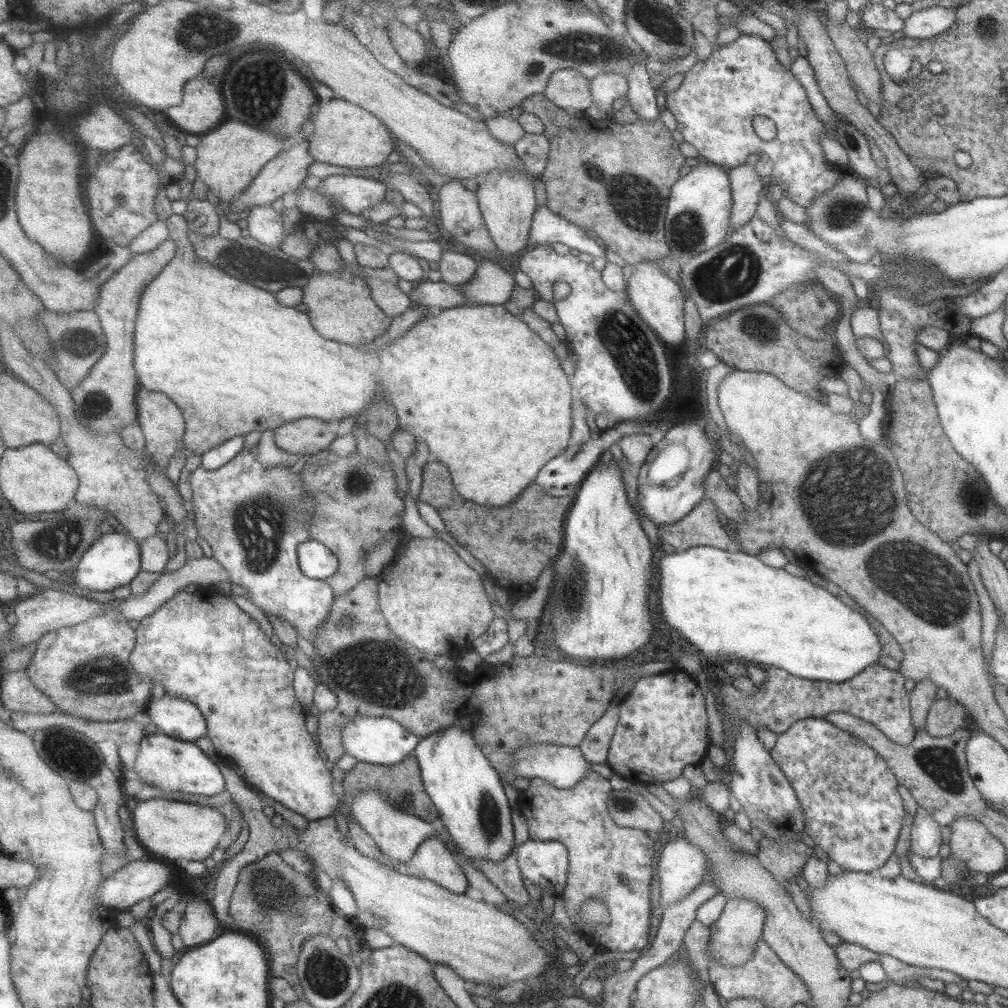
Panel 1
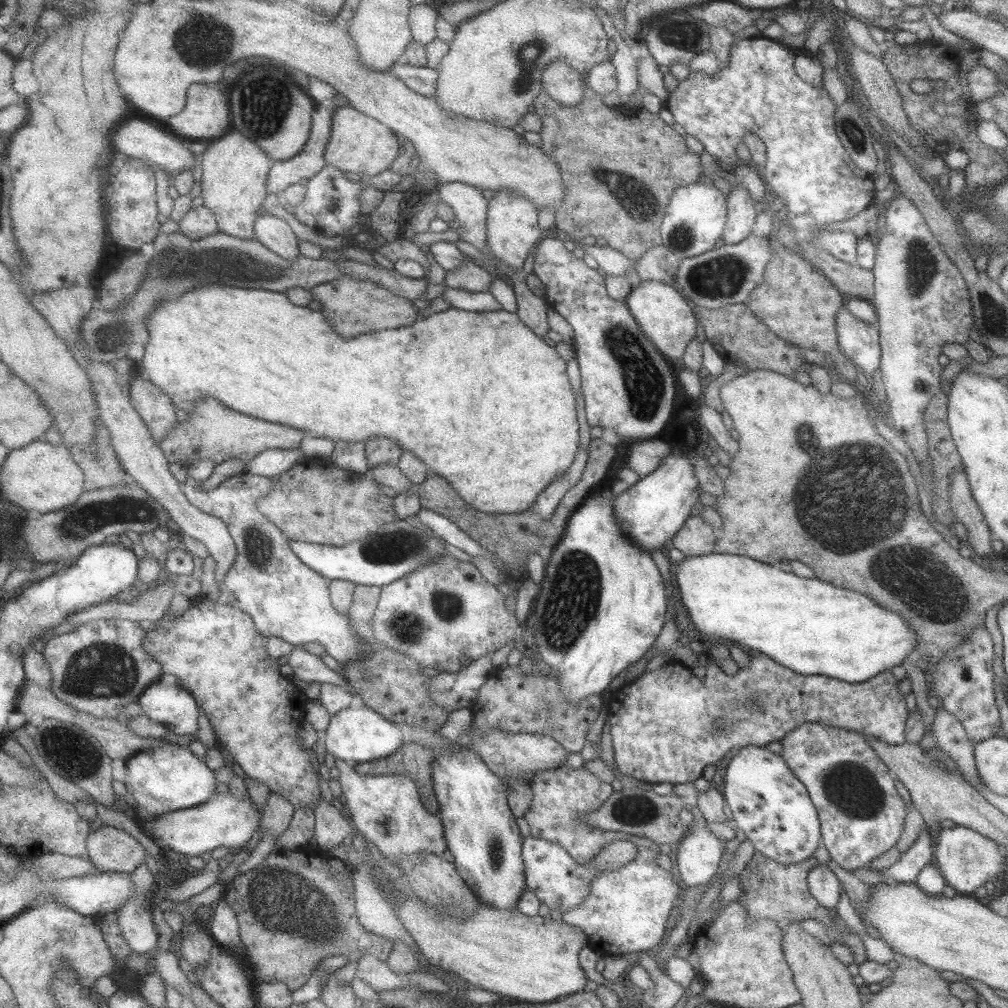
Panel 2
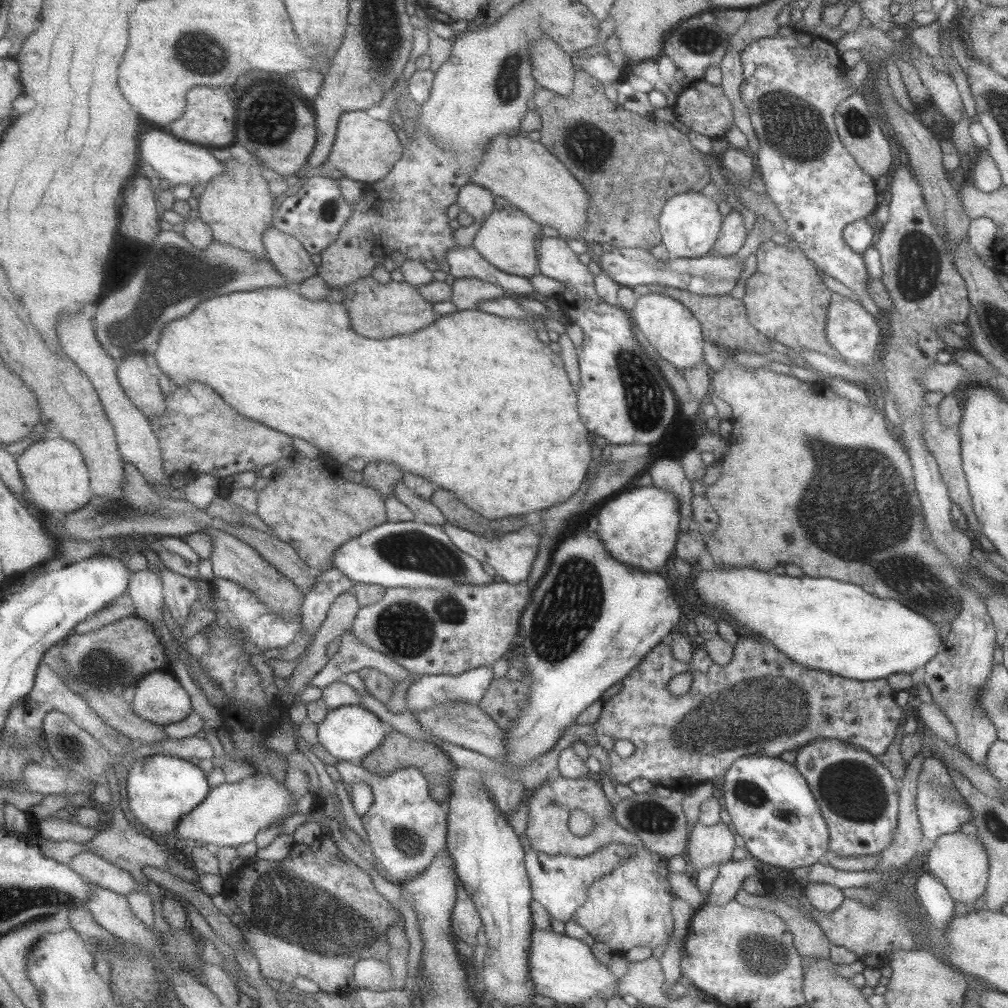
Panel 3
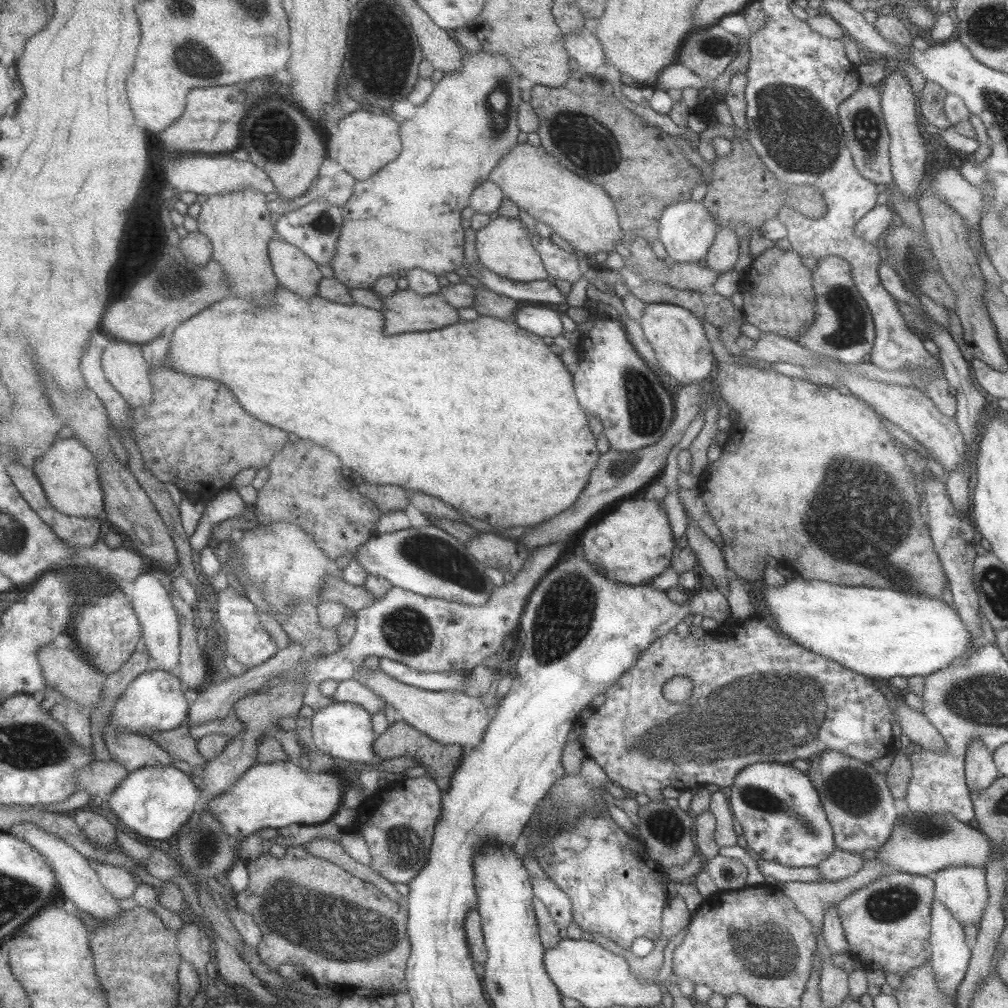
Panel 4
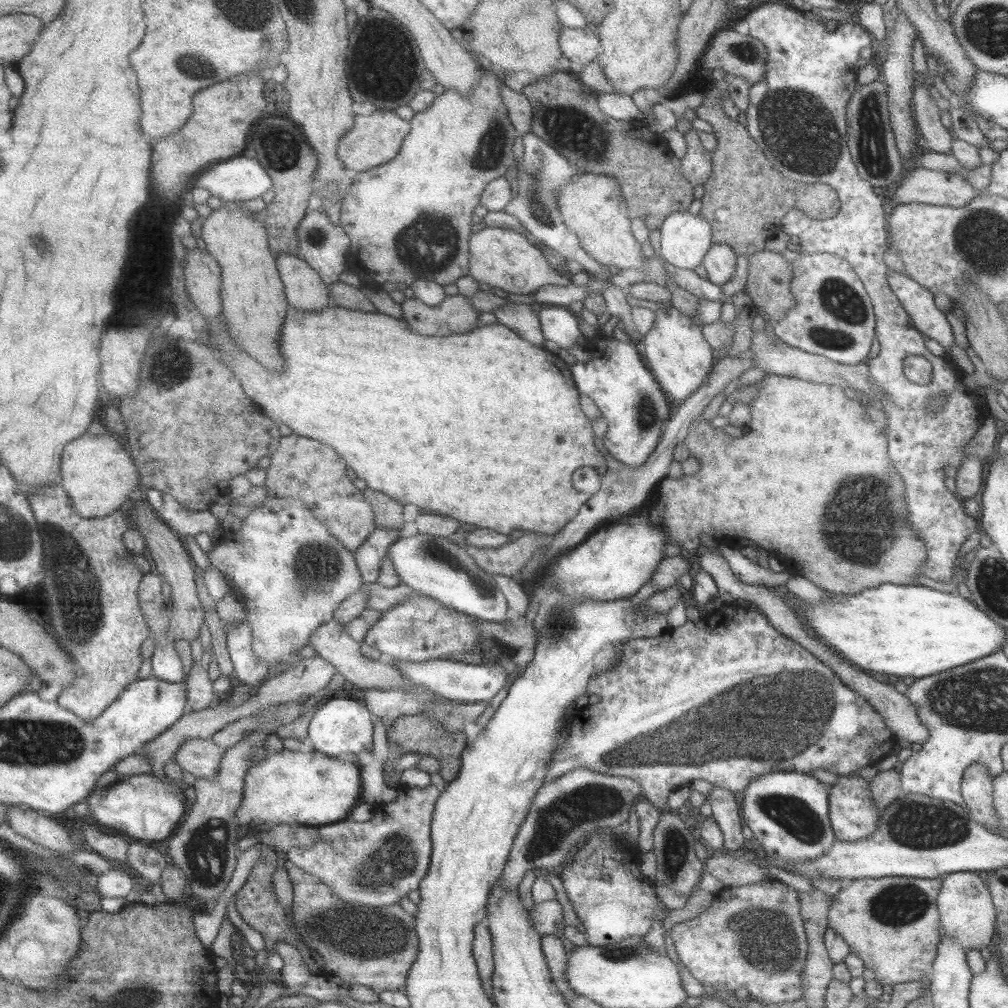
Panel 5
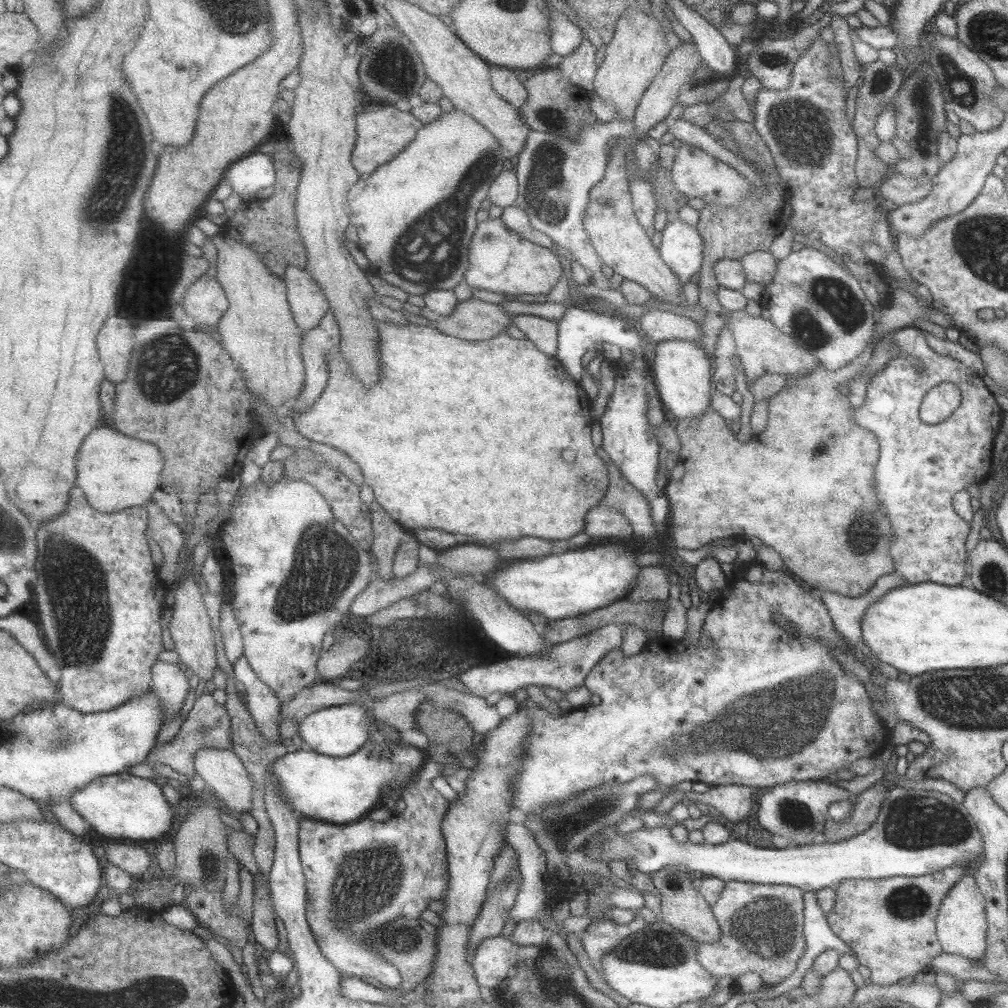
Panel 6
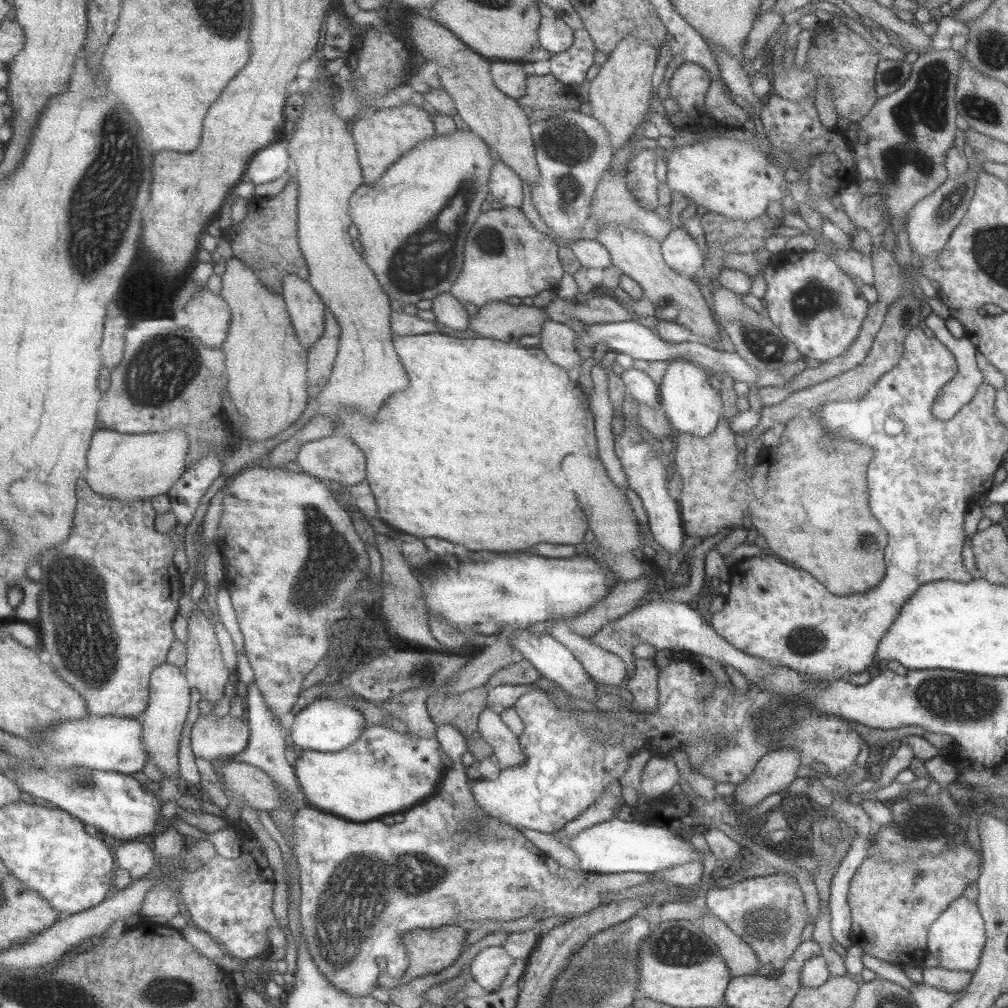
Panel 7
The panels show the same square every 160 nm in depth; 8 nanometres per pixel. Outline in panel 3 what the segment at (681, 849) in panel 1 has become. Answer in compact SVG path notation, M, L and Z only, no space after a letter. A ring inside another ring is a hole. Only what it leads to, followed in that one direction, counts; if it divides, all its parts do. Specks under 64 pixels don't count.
M723 820L713 826L697 822L690 833L686 848L687 860L697 873L703 868L731 860L735 848L734 836Z

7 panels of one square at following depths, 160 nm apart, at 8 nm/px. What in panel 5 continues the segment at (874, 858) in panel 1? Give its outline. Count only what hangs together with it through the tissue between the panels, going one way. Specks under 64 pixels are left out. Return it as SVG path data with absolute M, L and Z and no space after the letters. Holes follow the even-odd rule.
M857 773L838 776L837 783L830 786L828 790L828 819L837 841L863 840L872 832L875 832L879 824L879 817L882 811L878 811L874 805L869 787L869 781L859 778Z

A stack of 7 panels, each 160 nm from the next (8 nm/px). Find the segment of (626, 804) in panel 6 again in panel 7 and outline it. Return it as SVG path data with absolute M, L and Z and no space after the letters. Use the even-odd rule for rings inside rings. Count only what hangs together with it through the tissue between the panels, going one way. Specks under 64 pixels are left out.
M657 755L645 764L640 775L640 787L653 800L660 800L677 784L678 779L678 770L671 756Z

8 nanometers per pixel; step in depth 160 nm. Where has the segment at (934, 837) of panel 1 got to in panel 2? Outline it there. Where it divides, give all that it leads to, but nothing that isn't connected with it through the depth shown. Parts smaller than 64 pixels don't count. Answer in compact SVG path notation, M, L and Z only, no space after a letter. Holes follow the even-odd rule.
M928 826L923 827L918 834L915 842L901 854L901 858L895 864L878 870L885 876L884 882L914 882L921 868L932 861L933 847L929 844Z

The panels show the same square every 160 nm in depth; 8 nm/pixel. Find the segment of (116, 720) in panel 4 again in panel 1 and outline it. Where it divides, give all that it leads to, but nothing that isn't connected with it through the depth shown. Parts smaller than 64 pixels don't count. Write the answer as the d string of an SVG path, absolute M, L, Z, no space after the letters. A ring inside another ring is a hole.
M168 694L158 700L151 698L145 713L158 732L173 739L194 743L207 733L205 720L196 706Z

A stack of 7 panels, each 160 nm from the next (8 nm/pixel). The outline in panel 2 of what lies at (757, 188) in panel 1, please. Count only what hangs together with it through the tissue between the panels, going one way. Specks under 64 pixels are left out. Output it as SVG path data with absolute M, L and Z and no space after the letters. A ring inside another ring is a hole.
M741 182L730 186L726 196L726 211L726 222L719 243L738 244L750 236L755 217L759 212Z

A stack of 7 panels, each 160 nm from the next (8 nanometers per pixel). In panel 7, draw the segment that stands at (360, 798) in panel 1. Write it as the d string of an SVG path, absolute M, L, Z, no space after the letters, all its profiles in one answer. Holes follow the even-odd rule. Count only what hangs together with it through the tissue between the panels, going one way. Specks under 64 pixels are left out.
M441 724L441 726L435 728L435 736L437 742L439 742L439 745L441 746L441 750L447 755L447 758L449 758L449 766L445 768L445 772L443 772L443 776L441 776L441 779L443 780L439 780L439 786L435 789L435 792L430 797L427 797L422 803L408 808L402 822L387 825L383 824L383 822L377 822L377 820L369 820L369 822L357 822L357 824L355 824L355 822L347 822L347 820L317 810L311 806L300 806L298 811L294 814L291 841L289 841L289 843L299 868L299 918L304 942L315 966L321 971L321 974L323 974L325 979L330 980L331 986L335 986L339 992L345 992L345 994L353 995L354 997L370 995L373 988L379 988L377 983L379 972L387 972L391 978L402 978L408 965L407 953L402 945L404 943L402 942L402 934L411 929L430 929L433 927L453 925L463 921L509 921L521 918L522 916L534 916L539 919L544 919L545 917L549 918L557 915L571 915L573 918L585 914L587 911L591 910L591 908L595 908L597 903L600 903L607 895L611 895L612 892L640 885L649 879L655 878L664 880L665 882L668 882L671 887L693 887L694 885L699 884L703 863L701 860L698 860L698 862L686 862L685 864L680 864L679 866L674 866L670 869L664 868L663 870L658 870L657 872L650 874L609 873L605 875L590 873L581 870L580 867L561 868L555 860L539 851L533 843L523 837L520 830L509 827L508 824L496 821L491 817L485 819L484 816L481 815L480 808L476 806L472 794L470 793L468 787L469 780L466 777L465 768L460 759L461 755L467 752L467 741L463 739L463 735L461 735L461 733L451 724ZM441 782L449 784L449 794L437 794L437 790L441 788ZM474 820L478 822L477 830L475 827L472 827Z

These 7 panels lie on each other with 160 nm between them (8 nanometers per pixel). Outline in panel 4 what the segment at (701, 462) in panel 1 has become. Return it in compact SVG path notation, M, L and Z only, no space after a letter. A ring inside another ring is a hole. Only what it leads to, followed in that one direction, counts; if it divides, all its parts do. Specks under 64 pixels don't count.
M631 498L617 504L617 508L609 514L605 514L599 520L592 520L590 525L583 530L581 538L584 559L596 569L599 569L603 576L617 583L638 585L651 582L655 576L661 574L665 568L670 566L673 553L674 540L669 529L669 521L662 502L653 499Z

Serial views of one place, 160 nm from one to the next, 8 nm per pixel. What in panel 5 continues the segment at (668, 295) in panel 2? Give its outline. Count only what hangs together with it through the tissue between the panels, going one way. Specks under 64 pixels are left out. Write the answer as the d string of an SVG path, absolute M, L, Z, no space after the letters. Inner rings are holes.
M671 306L654 310L653 324L640 336L639 343L644 346L649 371L673 406L696 391L708 379L715 364L715 351L703 338L701 326Z

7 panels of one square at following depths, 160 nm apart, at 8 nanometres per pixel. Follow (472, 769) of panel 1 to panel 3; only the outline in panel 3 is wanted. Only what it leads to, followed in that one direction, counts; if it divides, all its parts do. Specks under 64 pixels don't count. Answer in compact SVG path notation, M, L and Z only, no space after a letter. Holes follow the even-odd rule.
M457 767L455 772L449 772L447 781L447 855L453 861L456 878L475 905L487 940L479 980L484 984L488 998L499 1000L503 1007L533 1007L535 1005L528 1000L529 996L535 995L535 987L528 978L526 957L533 927L529 906L532 892L523 862L523 848L513 827L483 787L481 773Z

